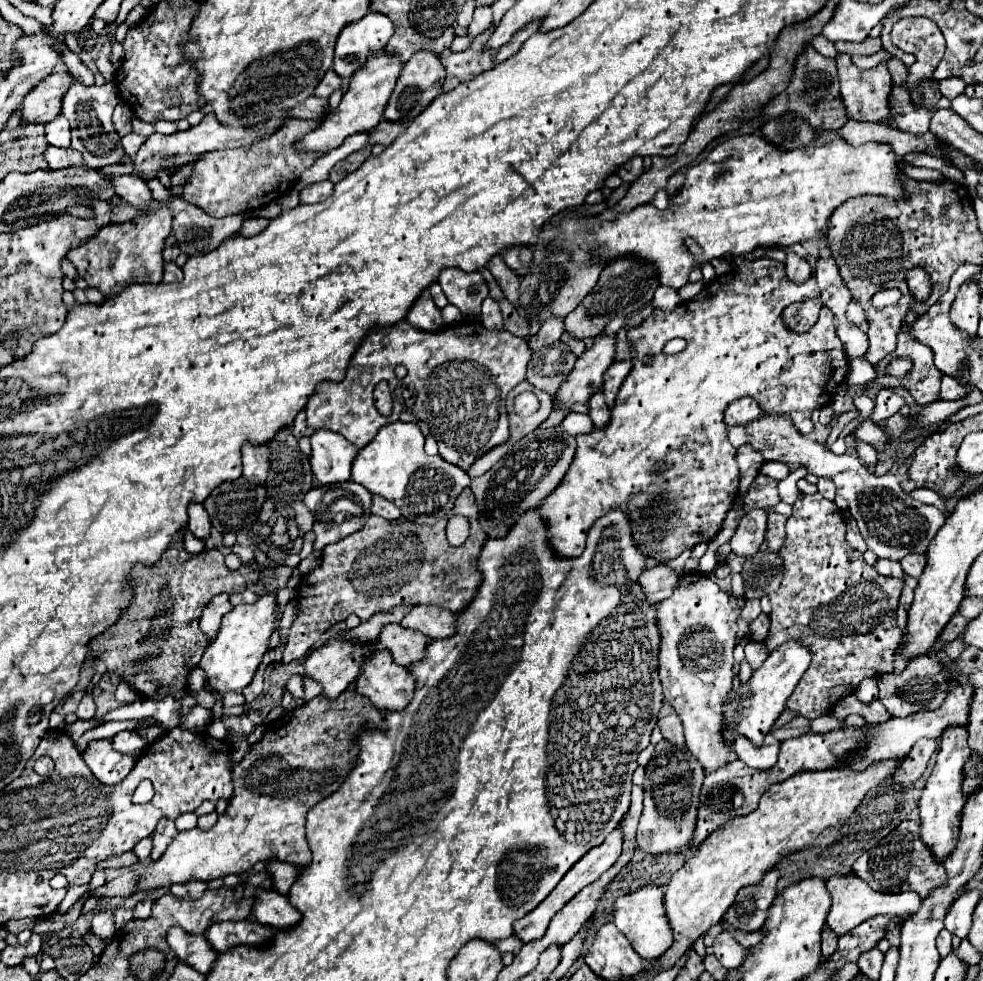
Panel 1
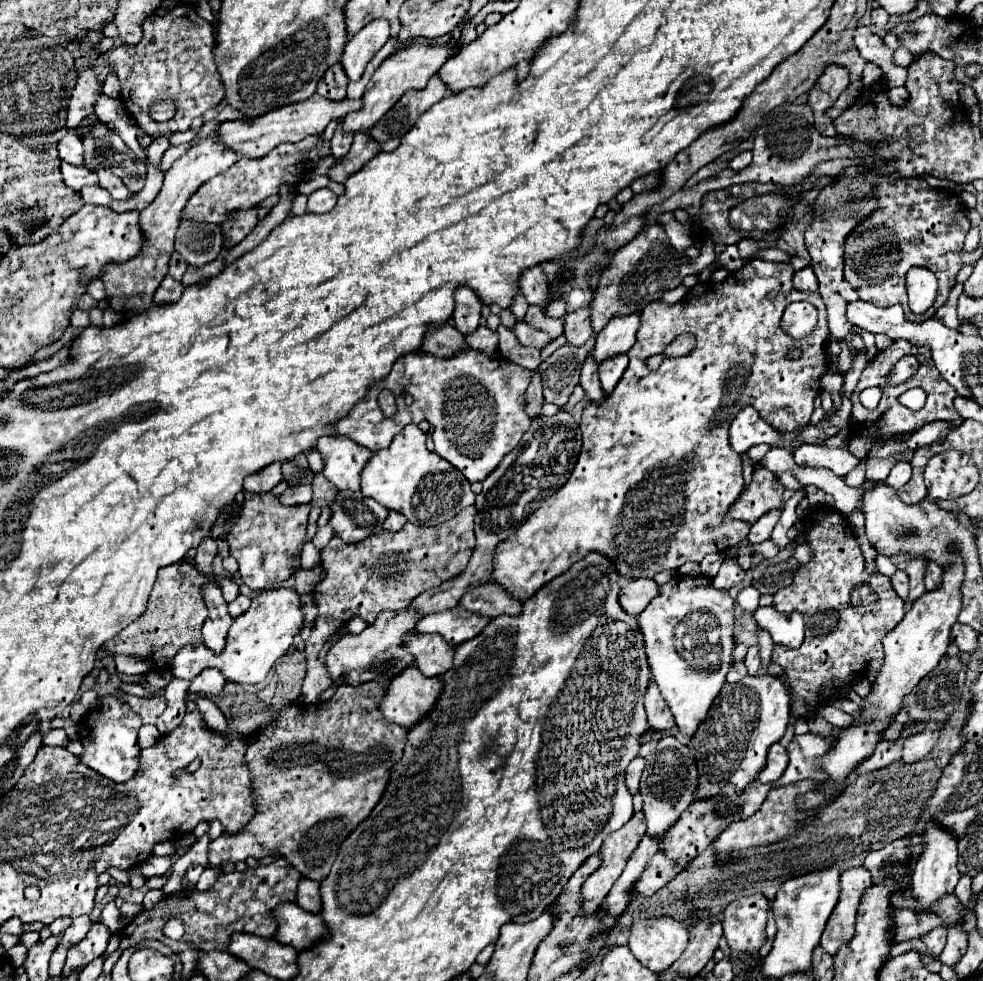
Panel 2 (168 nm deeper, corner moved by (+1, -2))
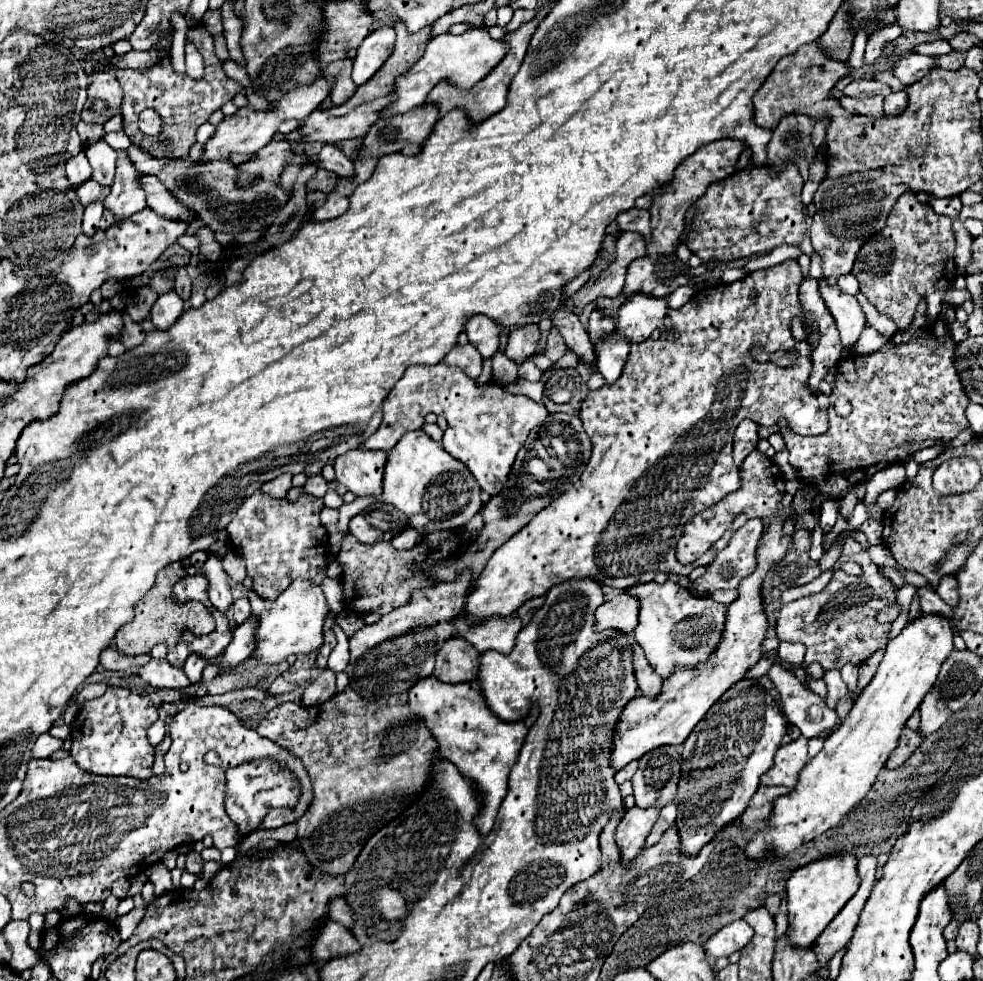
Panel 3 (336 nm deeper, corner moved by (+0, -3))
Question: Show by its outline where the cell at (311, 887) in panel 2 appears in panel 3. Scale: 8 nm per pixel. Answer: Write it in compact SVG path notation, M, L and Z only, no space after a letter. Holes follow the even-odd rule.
M336 899L332 905L330 905L330 913L328 913L334 921L342 923L344 927L352 929L354 927L354 919L352 919L352 907L344 901L344 899Z

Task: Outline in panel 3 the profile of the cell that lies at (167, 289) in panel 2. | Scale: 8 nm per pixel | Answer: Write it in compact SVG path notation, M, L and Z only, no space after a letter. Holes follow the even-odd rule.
M168 291L160 295L158 301L154 303L150 319L156 329L170 329L170 325L178 321L182 311L184 311L184 301L178 297L176 291Z

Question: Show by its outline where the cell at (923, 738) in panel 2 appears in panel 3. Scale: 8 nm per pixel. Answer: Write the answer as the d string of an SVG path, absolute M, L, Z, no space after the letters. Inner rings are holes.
M938 685L926 693L926 699L920 703L918 711L922 715L920 729L918 729L922 733L922 737L928 737L934 731L938 731L944 725L944 721L952 715L952 711L946 707L946 703L942 703L942 699L938 695Z

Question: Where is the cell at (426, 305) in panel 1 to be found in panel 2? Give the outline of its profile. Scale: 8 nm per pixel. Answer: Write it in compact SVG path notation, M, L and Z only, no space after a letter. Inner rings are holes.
M451 324L429 326L425 332L425 338L423 338L423 350L429 354L435 354L439 358L453 356L455 352L459 352L465 346L467 344L465 344L463 334Z

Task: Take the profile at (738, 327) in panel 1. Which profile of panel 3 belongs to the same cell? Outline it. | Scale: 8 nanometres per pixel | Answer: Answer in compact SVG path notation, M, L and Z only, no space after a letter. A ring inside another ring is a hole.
M786 259L780 265L754 271L742 281L700 289L682 309L670 309L672 331L666 339L646 339L630 345L622 375L612 385L606 383L590 391L582 401L580 421L592 441L592 457L586 471L562 497L556 497L522 531L494 551L466 599L466 617L472 623L482 623L482 619L494 615L510 617L522 603L546 595L550 587L566 579L588 577L600 585L628 589L644 583L642 575L650 571L690 575L698 565L710 563L678 563L676 543L682 531L674 529L682 529L690 515L716 505L724 495L740 489L738 467L732 461L732 437L738 423L750 419L758 425L774 427L780 417L786 417L790 429L798 435L822 435L828 431L828 413L820 411L816 395L808 391L810 343L806 339L796 341L788 327L792 317L804 315L798 301L802 279L796 259ZM754 289L758 297L750 299ZM754 345L766 351L796 351L798 359L790 367L756 363L750 357Z

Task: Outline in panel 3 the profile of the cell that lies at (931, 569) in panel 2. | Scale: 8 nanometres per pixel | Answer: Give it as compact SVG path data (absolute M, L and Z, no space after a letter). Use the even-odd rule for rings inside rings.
M944 577L940 581L940 585L936 587L936 593L950 605L956 607L958 605L958 581L954 577Z

